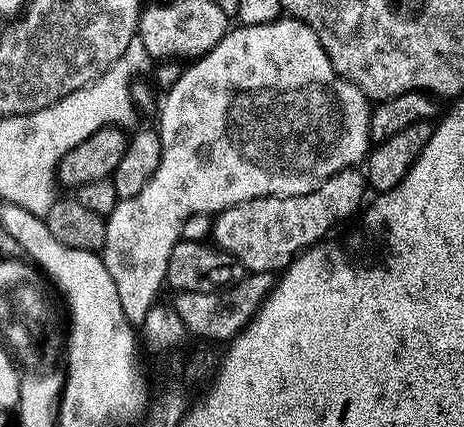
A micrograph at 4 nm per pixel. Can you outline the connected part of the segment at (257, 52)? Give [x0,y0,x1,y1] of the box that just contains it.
[100,18,371,326]

